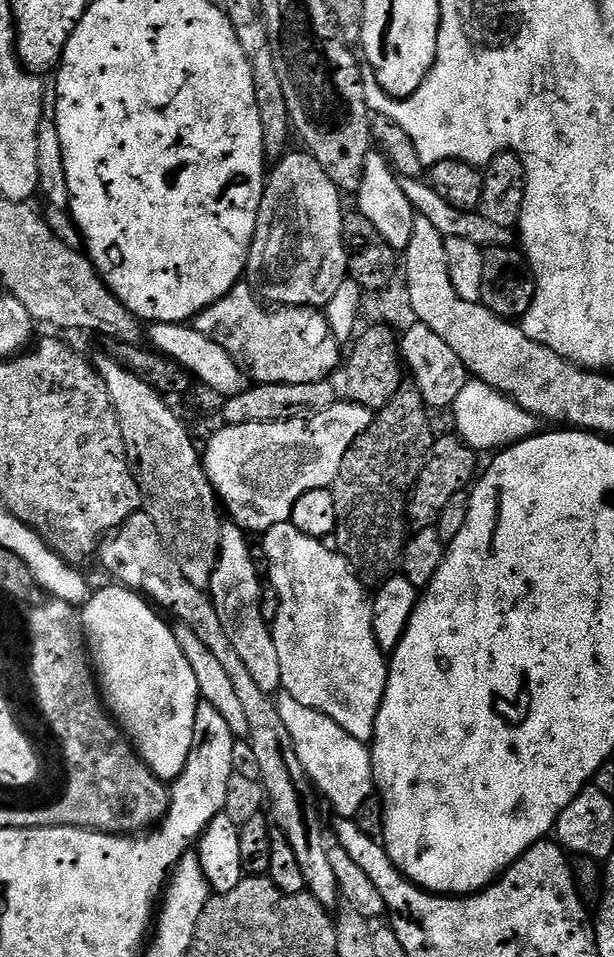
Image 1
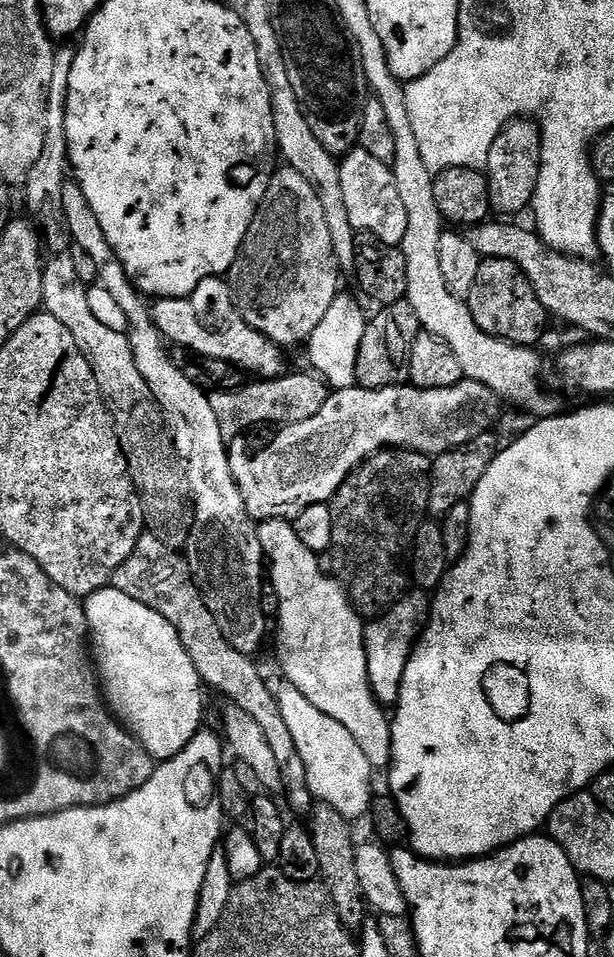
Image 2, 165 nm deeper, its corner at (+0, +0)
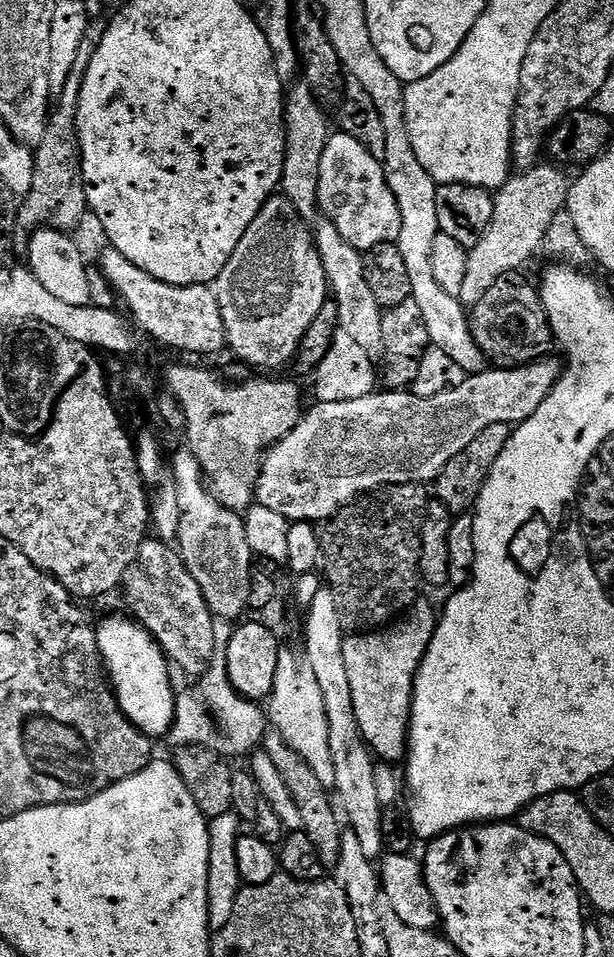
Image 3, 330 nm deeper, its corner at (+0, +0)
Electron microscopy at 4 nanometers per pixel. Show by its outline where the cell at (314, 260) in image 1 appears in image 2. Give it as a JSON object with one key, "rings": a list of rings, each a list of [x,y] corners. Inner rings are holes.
{"rings":[[[287,166],[275,169],[270,178],[270,186],[250,222],[250,230],[246,230],[246,238],[226,273],[228,288],[242,318],[254,330],[258,330],[273,344],[303,345],[314,330],[317,329],[326,310],[334,302],[341,291],[340,275],[342,269],[336,261],[334,242],[330,242],[330,226],[326,226],[326,214],[322,214],[322,202],[318,202],[318,194],[314,194],[314,186],[298,174],[298,170]]]}

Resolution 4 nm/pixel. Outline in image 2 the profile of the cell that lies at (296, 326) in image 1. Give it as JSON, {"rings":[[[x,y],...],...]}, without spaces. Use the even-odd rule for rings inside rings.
{"rings":[[[212,276],[202,281],[189,296],[157,299],[150,311],[156,329],[165,341],[173,345],[188,348],[206,358],[222,359],[245,373],[253,372],[253,377],[262,380],[277,380],[279,376],[285,375],[281,345],[273,344],[242,318],[232,298],[232,291],[228,288],[227,279]]]}

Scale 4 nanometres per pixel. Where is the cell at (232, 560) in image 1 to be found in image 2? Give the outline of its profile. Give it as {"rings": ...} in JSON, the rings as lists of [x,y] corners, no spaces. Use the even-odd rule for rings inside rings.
{"rings":[[[75,179],[64,181],[62,207],[66,209],[66,223],[70,226],[73,245],[86,250],[94,266],[98,266],[99,287],[106,289],[126,314],[126,335],[134,363],[138,365],[138,374],[146,378],[150,394],[154,394],[156,404],[164,413],[176,453],[187,467],[192,491],[192,529],[188,535],[186,559],[192,579],[210,614],[214,614],[214,622],[218,622],[218,630],[222,630],[226,642],[242,655],[255,657],[270,624],[260,605],[260,588],[266,583],[266,557],[260,544],[257,521],[246,510],[242,490],[238,490],[238,482],[234,482],[228,461],[229,445],[222,434],[222,426],[218,426],[214,406],[210,406],[210,395],[174,366],[172,353],[168,348],[164,349],[166,341],[152,321],[145,297],[130,282],[122,262],[118,262],[118,254],[114,254],[114,246],[106,242],[102,222],[98,222],[98,214],[90,210],[90,202],[86,202],[86,194],[82,194]]]}

